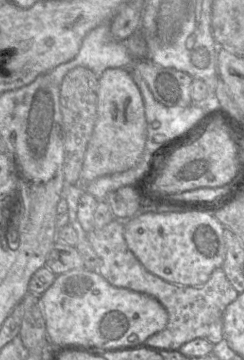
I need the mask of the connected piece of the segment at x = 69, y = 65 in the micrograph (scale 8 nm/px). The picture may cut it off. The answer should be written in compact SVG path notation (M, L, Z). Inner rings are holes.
M103 23L83 38L74 58L51 70L48 78L52 84L60 87L65 75L75 67L85 67L99 77L106 69L130 69L134 61L126 42L115 40L110 32L110 23Z

